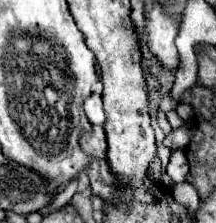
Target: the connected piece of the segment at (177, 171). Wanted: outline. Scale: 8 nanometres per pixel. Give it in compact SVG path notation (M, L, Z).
M174 150L172 156L170 156L170 162L168 162L168 174L174 182L182 182L186 172L188 172L188 158L184 154L184 150Z

